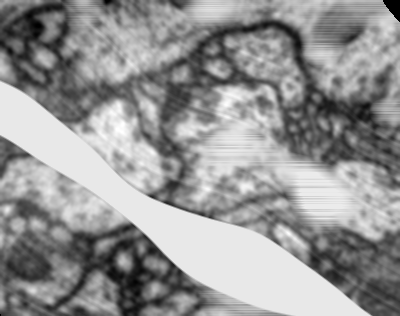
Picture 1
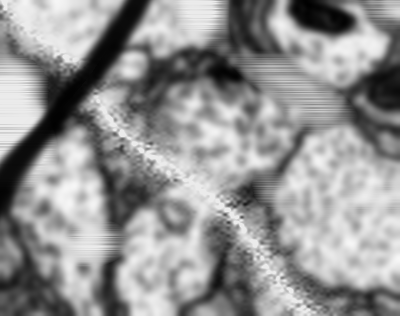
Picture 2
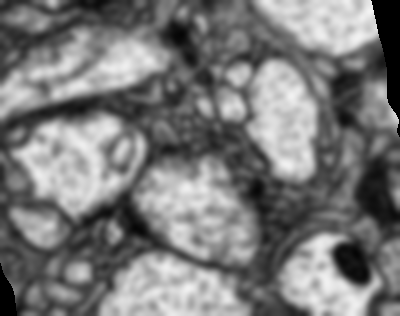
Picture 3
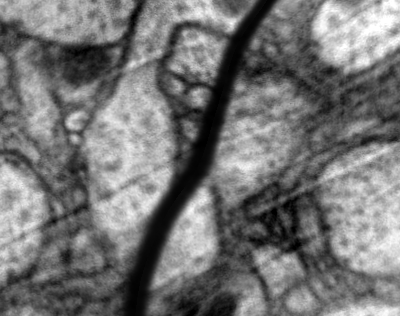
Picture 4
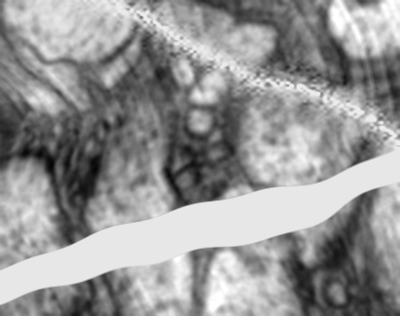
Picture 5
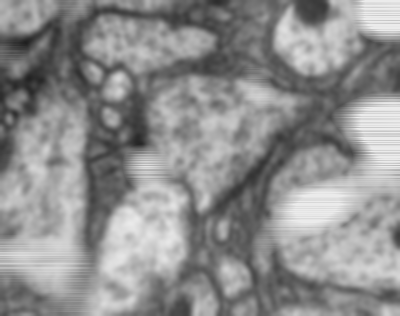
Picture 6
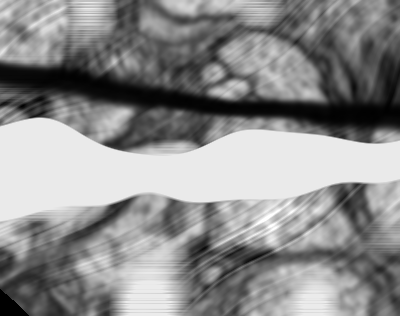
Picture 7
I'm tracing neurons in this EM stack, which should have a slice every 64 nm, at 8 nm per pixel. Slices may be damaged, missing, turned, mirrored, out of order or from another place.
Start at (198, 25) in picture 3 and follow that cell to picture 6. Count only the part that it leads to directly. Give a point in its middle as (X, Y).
(20, 99)

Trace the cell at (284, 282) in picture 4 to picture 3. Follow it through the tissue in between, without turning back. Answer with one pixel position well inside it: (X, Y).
(81, 274)

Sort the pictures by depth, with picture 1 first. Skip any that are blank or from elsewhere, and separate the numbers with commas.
1, 4, 6, 5, 7, 2, 3

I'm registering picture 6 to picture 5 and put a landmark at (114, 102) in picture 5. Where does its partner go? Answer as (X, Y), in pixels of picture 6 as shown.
(23, 93)

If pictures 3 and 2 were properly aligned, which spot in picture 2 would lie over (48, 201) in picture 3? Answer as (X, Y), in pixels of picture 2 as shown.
(184, 310)

